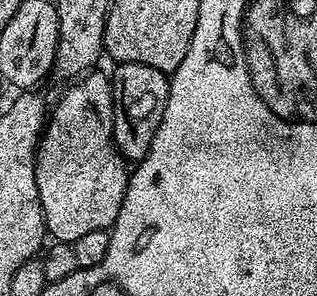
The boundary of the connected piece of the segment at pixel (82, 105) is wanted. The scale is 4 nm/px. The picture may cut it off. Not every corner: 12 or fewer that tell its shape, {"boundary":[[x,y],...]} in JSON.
{"boundary":[[111,79],[51,105],[36,147],[47,235],[116,223],[130,172],[112,142]]}

